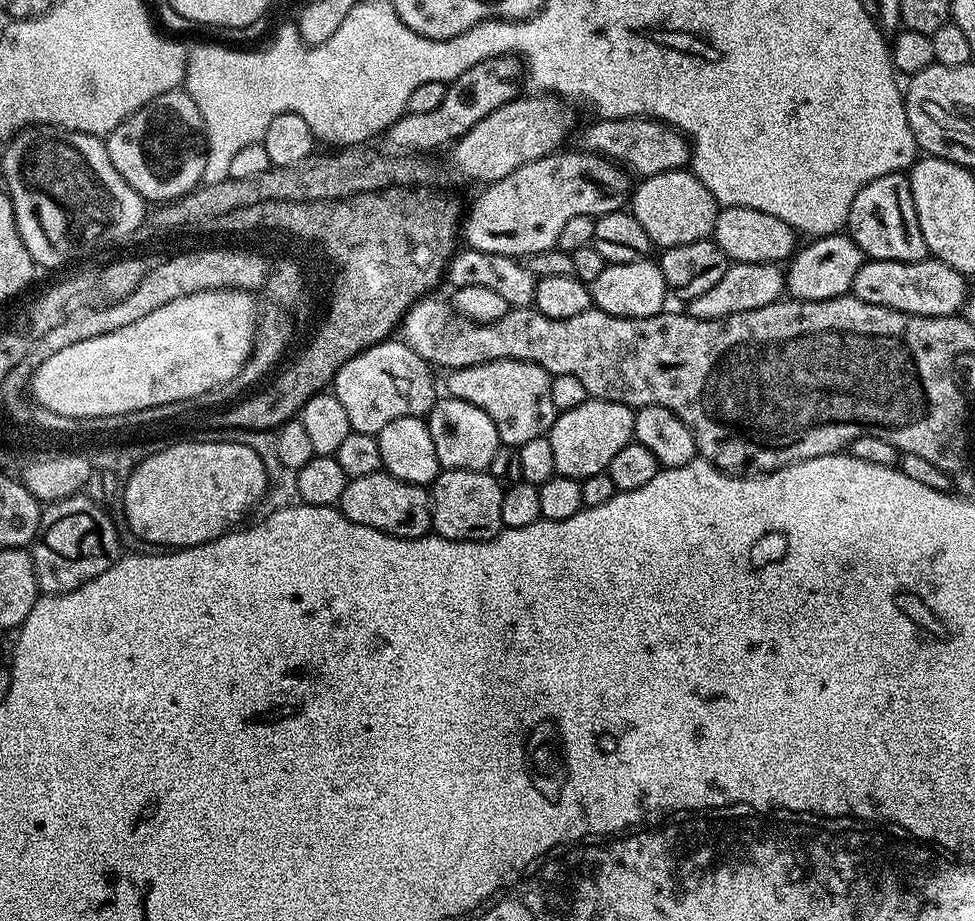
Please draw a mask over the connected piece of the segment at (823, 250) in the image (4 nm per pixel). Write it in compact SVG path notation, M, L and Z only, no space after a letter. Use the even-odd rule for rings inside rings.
M843 231L833 236L818 236L807 241L786 264L786 292L794 300L829 300L851 293L854 274L862 270L865 255Z

